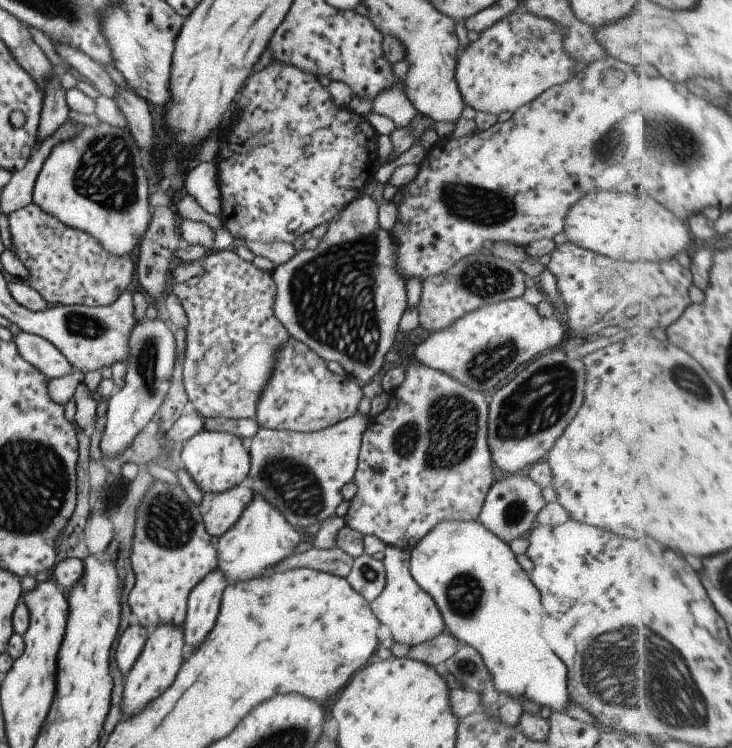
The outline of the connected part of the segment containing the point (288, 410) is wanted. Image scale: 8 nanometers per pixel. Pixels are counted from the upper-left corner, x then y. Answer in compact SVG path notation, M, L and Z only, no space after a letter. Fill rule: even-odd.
M289 337L289 340L277 350L277 364L273 366L269 384L265 384L265 388L261 390L254 416L259 428L310 433L355 416L361 397L362 387L352 376L347 373L343 373L341 376L333 374L327 368L327 363L323 362L313 350L305 348L303 342L297 342L295 338Z

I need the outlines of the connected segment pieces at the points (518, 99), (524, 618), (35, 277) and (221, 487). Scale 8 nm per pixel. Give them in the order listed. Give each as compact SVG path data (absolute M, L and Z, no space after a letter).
M524 9L515 10L483 32L478 33L477 40L468 42L465 48L459 47L458 54L456 54L454 79L464 106L469 106L475 111L496 115L500 112L514 113L523 104L537 98L545 89L573 78L575 60L572 56L565 54L565 50L561 46L564 39L565 32L560 26Z
M443 520L435 524L427 534L409 551L409 574L419 588L429 594L443 618L445 629L460 644L477 650L493 688L511 698L531 700L537 706L549 708L551 712L565 712L567 694L566 663L555 656L539 635L539 592L529 582L527 571L516 561L507 542L491 534L479 520Z
M33 202L11 212L6 218L12 242L11 251L28 272L28 279L24 283L38 292L49 306L77 304L89 307L107 306L113 300L117 300L131 282L133 263L129 254L117 255L105 252L93 236L75 228L67 228L57 218L41 212L41 208L37 208Z
M201 430L182 444L179 454L181 466L202 492L225 492L248 475L249 452L244 450L241 438L221 431Z

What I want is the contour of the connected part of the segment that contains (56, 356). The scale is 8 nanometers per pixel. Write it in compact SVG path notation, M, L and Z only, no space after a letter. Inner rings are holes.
M19 331L13 339L19 356L46 379L59 378L71 372L72 368L61 352L40 336Z

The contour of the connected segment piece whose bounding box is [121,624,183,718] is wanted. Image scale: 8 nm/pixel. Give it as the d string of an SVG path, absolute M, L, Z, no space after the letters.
M159 624L157 628L149 630L135 664L125 675L125 688L122 692L123 702L121 702L123 718L135 716L151 700L161 696L161 692L165 692L165 688L169 688L169 684L173 682L173 678L181 666L181 646L183 646L182 626L177 628L173 624Z

